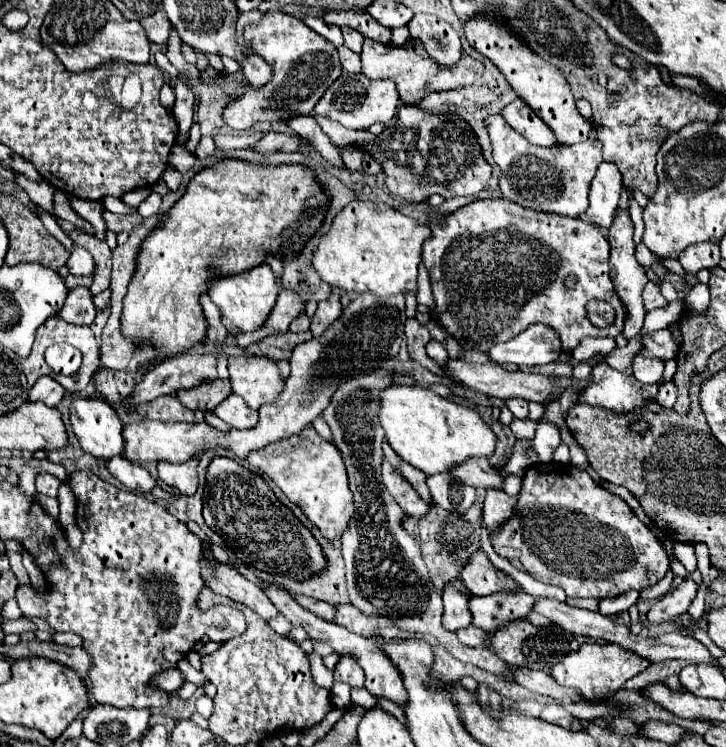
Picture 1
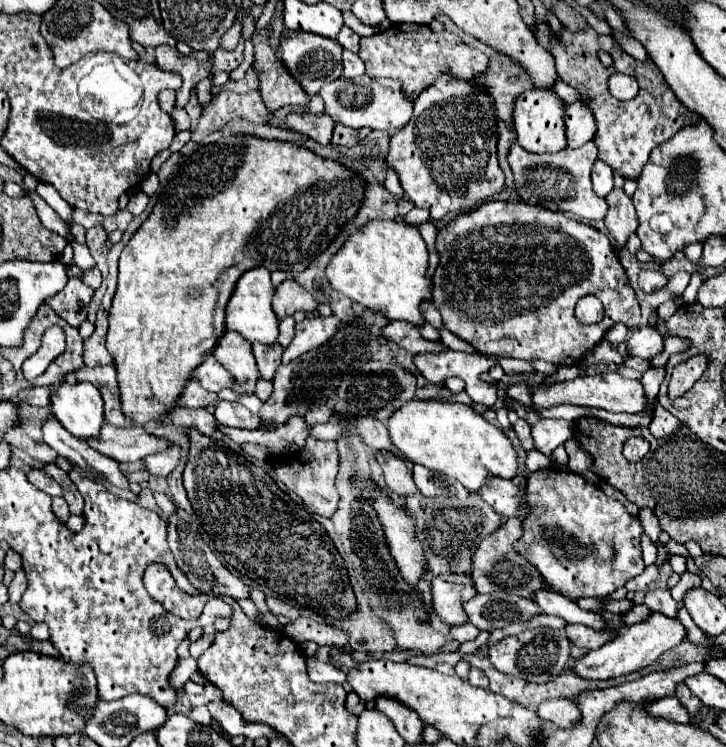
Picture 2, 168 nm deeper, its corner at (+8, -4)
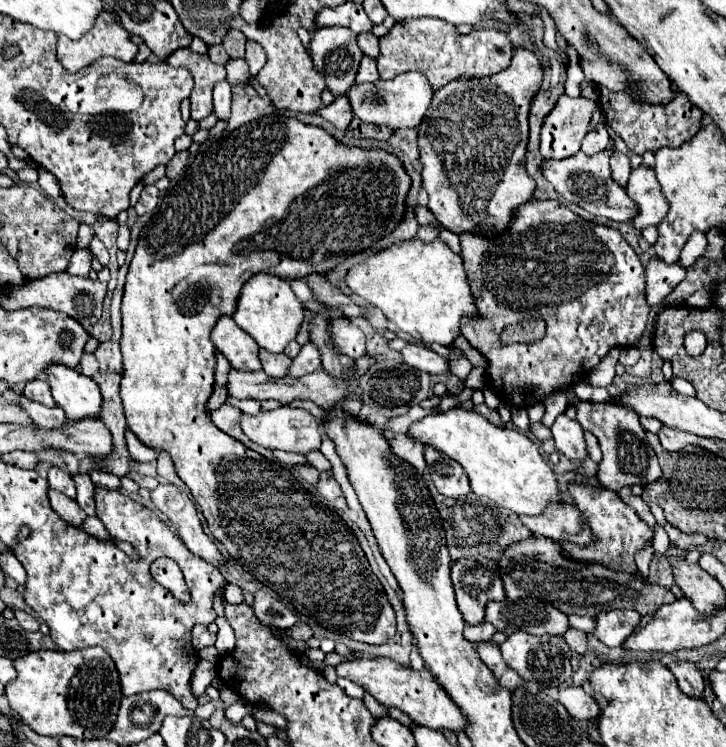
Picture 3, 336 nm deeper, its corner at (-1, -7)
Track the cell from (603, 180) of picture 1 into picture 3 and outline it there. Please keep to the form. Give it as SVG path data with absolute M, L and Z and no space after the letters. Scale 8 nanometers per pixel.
M614 152L610 156L610 168L612 168L612 178L618 182L618 184L628 184L628 176L630 176L630 160L626 154L622 152Z

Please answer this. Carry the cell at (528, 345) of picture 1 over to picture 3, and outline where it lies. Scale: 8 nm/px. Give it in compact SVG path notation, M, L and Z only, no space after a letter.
M408 344L400 350L400 354L402 354L402 360L408 366L424 370L428 374L446 374L446 372L450 372L448 362L440 354L428 350L424 344Z

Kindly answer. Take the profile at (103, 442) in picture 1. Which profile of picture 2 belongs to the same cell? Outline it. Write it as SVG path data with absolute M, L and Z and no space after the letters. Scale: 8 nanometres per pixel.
M61 383L51 395L51 409L55 419L83 441L97 437L105 423L101 393L91 383Z

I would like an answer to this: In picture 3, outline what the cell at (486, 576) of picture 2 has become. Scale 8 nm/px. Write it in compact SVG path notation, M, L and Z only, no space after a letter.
M534 536L518 544L508 546L500 560L500 574L504 580L506 596L516 598L538 598L542 602L554 604L564 614L578 616L598 616L616 608L630 608L642 616L656 612L666 602L674 602L676 596L658 584L650 584L642 574L628 574L604 568L604 564L580 564L578 560L568 560L560 544Z

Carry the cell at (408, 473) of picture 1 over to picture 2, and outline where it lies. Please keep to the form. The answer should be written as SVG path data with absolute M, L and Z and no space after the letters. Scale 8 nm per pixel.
M363 417L357 421L357 429L359 433L363 435L365 443L373 449L373 451L389 451L389 453L395 453L397 457L403 457L399 453L399 449L395 449L395 445L391 445L391 439L389 439L389 431L383 423L371 419L371 417Z

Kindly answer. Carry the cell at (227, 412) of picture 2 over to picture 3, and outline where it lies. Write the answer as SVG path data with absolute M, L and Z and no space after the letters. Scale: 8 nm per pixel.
M280 406L272 412L260 412L256 416L242 414L240 420L244 434L256 442L262 448L268 450L284 450L284 452L296 452L296 454L308 454L314 450L320 450L322 436L320 436L320 422L302 408L290 408L290 406Z

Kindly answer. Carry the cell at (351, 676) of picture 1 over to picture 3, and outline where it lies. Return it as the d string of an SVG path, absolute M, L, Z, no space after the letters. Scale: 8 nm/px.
M358 658L358 660L344 660L334 666L336 674L342 678L352 680L354 684L362 686L368 694L372 694L380 704L388 708L398 708L404 714L408 714L416 724L428 726L434 730L464 730L464 716L458 710L458 706L452 702L452 698L442 690L442 686L436 682L436 678L424 668L420 672L414 672L412 668L404 668L402 664L396 664L388 658Z

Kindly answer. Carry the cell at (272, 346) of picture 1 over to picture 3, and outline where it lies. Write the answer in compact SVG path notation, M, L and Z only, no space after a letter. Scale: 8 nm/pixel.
M260 348L260 360L262 360L262 370L274 378L282 378L288 372L288 366L292 360L286 354L272 354L264 348Z

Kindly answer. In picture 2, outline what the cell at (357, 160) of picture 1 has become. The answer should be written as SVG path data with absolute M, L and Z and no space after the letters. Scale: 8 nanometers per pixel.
M335 125L335 131L333 131L333 139L331 143L333 145L339 145L339 147L355 147L359 145L361 139L365 139L365 135L369 133L369 129L361 129L361 131L353 131L349 127L343 127L343 125Z

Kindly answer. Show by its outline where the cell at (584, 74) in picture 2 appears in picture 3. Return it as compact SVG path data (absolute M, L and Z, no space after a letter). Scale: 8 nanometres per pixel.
M614 92L614 94L606 96L606 98L602 98L602 102L606 102L602 106L604 114L608 116L606 122L612 126L612 130L616 134L622 136L622 140L626 142L626 146L632 152L636 152L636 154L644 154L646 150L656 152L662 146L676 148L682 142L690 140L700 130L702 110L696 108L692 102L688 102L682 92L676 94L676 98L672 100L672 104L664 104L664 106L638 104L626 92Z

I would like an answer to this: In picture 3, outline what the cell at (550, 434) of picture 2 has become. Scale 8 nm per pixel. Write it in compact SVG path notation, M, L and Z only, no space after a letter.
M560 414L550 430L556 442L556 450L560 454L564 454L568 460L576 464L582 464L586 460L588 456L586 440L584 440L584 430L580 428L578 420L572 420L566 414Z

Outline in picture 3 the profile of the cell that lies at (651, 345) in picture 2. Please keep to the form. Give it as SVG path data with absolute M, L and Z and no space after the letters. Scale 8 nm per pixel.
M628 346L628 348L624 348L624 350L620 352L618 362L620 362L622 366L634 366L634 364L638 362L638 358L640 358L640 352L638 352L634 346Z

